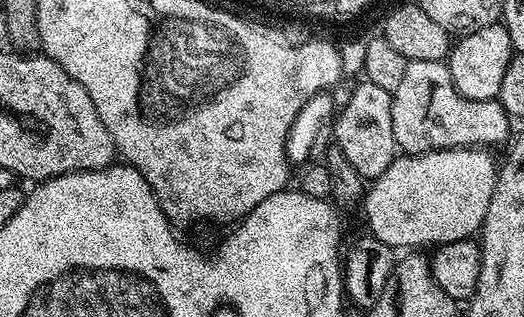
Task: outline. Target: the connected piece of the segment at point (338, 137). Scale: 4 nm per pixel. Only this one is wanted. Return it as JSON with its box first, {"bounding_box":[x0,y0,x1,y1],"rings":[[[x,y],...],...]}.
{"bounding_box":[333,79,397,179],"rings":[[[366,79],[354,86],[349,103],[338,110],[333,121],[333,141],[338,149],[345,151],[345,159],[353,163],[357,175],[374,179],[395,162],[397,146],[393,135],[393,107],[391,95],[385,87]]]}

